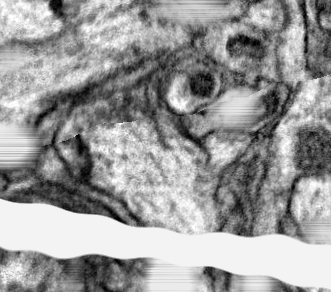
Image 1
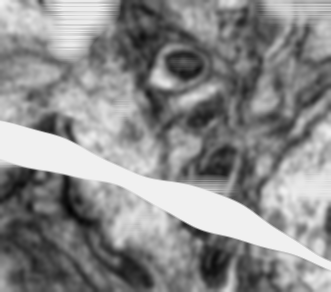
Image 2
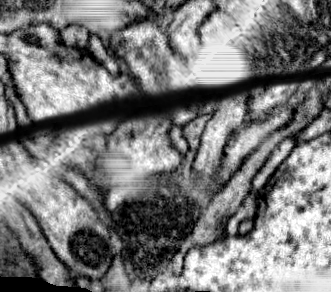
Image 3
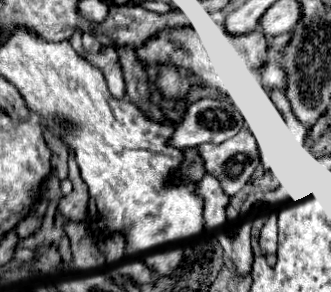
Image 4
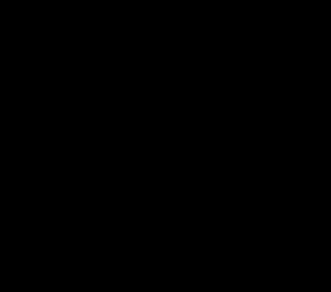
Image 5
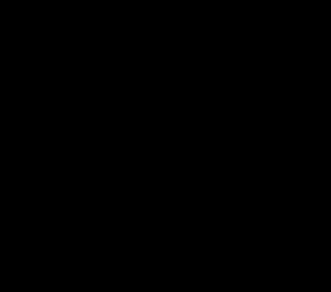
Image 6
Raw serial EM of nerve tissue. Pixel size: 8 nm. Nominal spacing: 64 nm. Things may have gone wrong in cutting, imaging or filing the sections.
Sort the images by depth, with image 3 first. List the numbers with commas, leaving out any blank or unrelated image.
3, 4, 2, 1

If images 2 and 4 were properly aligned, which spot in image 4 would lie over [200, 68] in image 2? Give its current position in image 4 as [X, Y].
[239, 122]

